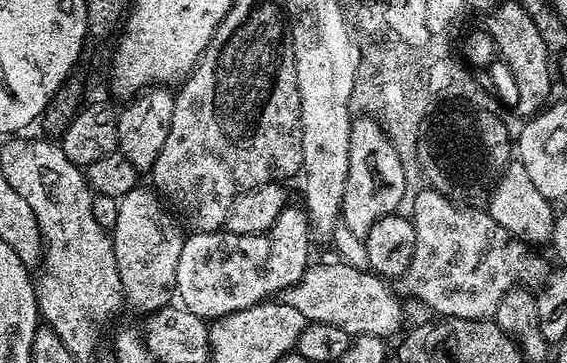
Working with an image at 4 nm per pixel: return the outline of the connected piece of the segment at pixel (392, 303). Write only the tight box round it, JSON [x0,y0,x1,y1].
[281,260,403,340]

